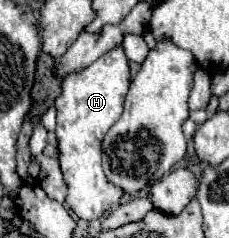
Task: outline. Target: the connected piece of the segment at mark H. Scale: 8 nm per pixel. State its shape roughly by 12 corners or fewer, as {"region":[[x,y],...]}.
{"region":[[122,48],[64,76],[54,106],[66,208],[98,220],[124,190],[104,132],[130,84]]}

